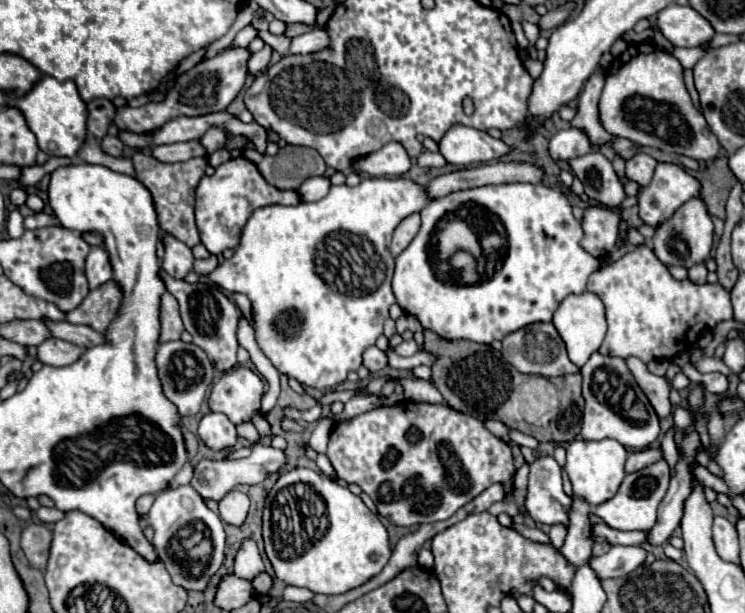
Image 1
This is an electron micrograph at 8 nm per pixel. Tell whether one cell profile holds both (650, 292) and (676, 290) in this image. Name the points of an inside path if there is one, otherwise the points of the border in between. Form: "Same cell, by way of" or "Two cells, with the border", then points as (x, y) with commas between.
Same cell, by way of (663, 289)

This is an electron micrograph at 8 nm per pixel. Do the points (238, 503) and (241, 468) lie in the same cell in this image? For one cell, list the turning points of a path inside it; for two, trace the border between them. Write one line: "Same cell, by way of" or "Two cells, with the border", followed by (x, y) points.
Two cells, with the border (219, 502), (224, 498), (224, 495), (226, 495), (226, 493), (238, 489)

